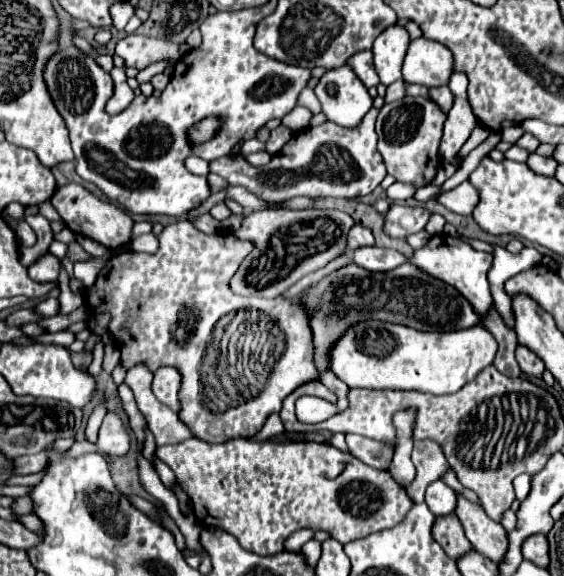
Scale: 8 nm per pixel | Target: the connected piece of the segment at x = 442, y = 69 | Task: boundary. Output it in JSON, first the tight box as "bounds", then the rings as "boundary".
{"bounds":[403,38,453,86],"boundary":[[[415,38],[409,44],[405,62],[403,62],[403,78],[409,84],[421,86],[445,86],[449,76],[453,74],[453,56],[451,52],[427,38]]]}

